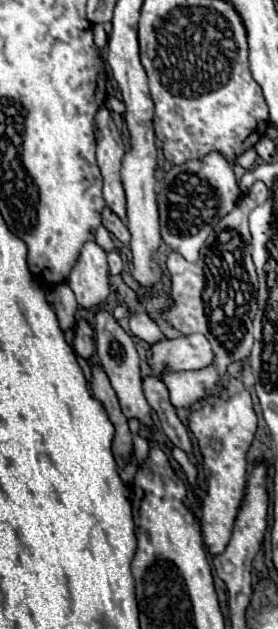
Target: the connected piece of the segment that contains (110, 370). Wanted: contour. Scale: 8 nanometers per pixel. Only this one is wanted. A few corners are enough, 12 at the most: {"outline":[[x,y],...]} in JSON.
{"outline":[[111,313],[95,315],[97,357],[123,415],[153,429],[139,355]]}

